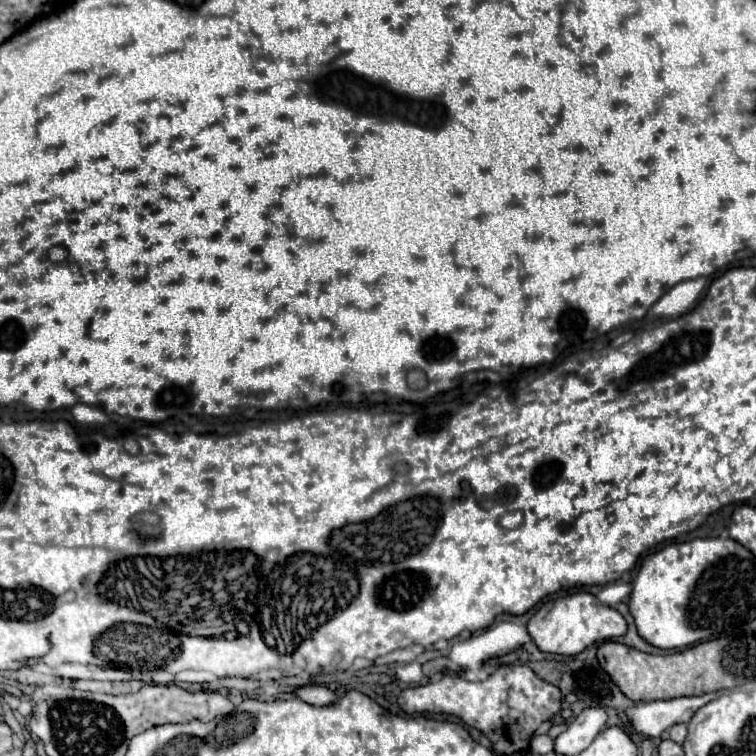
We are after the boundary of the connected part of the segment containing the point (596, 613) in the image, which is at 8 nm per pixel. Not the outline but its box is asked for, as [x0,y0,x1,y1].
[527,591,627,655]

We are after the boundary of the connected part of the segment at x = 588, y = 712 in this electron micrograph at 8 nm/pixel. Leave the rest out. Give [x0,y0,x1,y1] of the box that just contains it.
[553,707,607,755]

